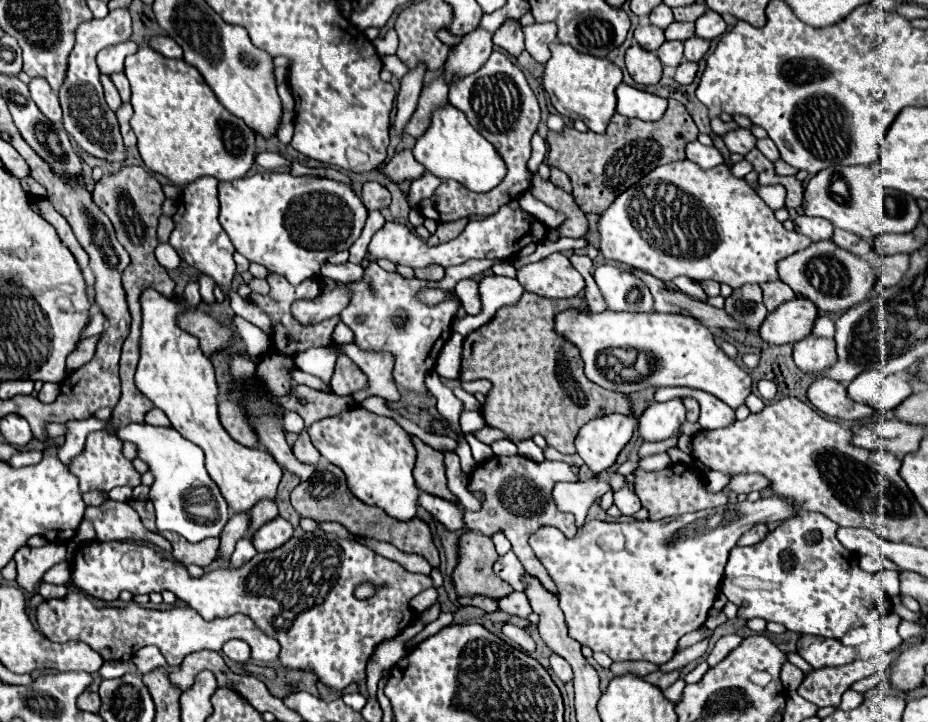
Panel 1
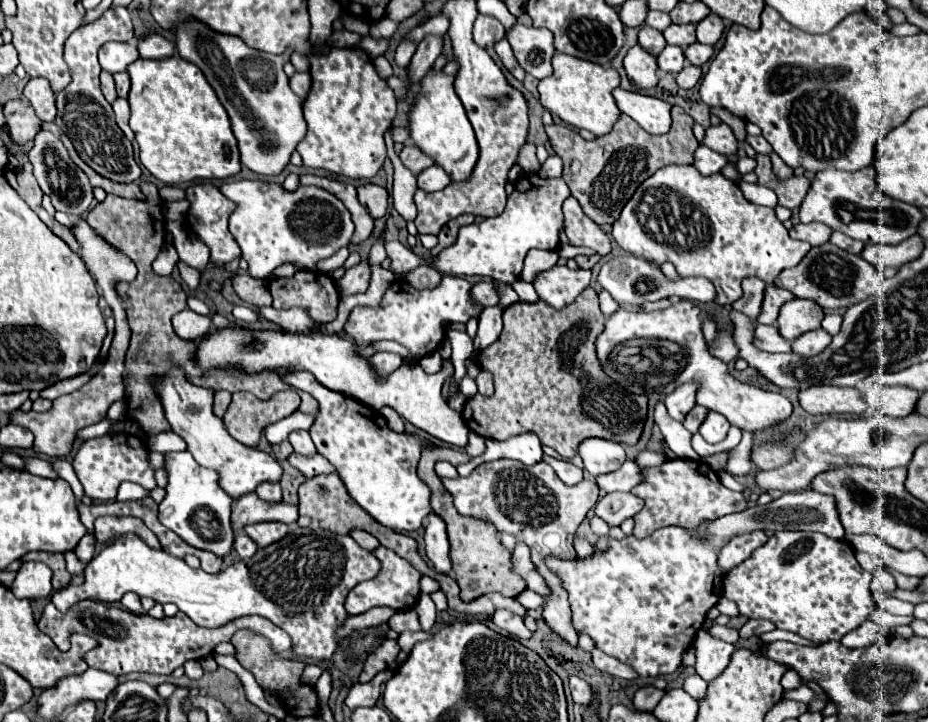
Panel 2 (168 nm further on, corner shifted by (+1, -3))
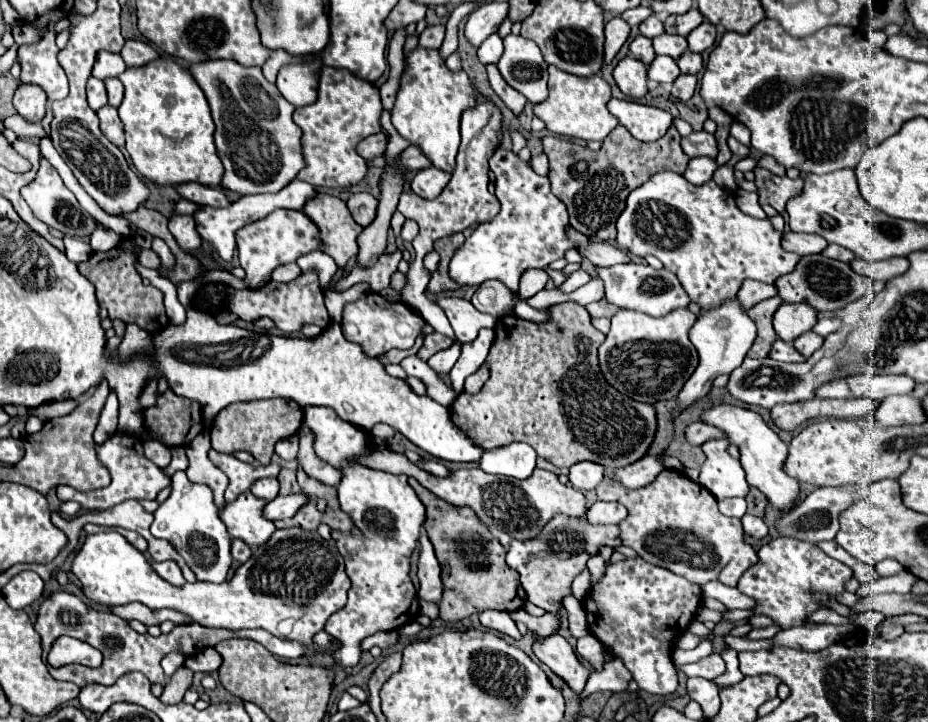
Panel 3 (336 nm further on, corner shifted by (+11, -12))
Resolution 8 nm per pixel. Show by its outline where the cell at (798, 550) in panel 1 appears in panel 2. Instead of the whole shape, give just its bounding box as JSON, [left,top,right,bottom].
[723,531,877,643]

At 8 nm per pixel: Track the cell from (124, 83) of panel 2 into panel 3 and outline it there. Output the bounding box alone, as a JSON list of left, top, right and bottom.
[105,78,123,106]

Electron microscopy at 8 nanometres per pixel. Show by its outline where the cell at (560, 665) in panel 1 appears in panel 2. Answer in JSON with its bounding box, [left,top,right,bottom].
[569,675,593,705]

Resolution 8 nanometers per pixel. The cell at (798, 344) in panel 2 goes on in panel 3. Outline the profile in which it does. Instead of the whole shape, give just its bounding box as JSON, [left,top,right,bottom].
[793,332,823,358]

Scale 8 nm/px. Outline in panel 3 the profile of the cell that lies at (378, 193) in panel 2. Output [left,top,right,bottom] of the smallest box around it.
[347,194,377,228]

